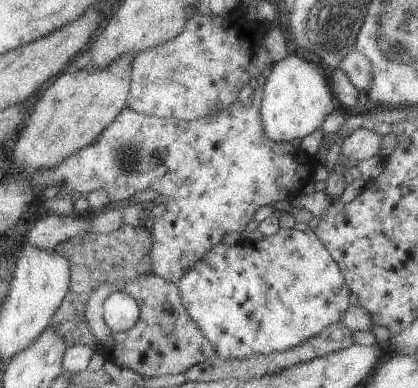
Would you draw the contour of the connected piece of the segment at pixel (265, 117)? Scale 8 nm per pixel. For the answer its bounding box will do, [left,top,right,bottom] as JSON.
[259,50,334,143]

